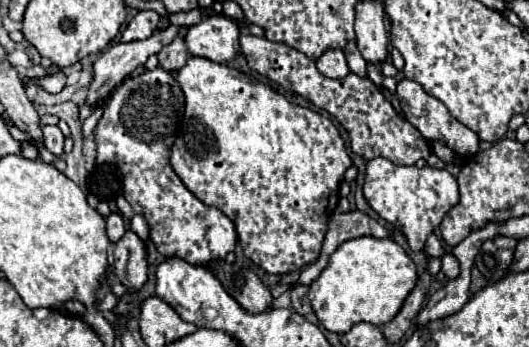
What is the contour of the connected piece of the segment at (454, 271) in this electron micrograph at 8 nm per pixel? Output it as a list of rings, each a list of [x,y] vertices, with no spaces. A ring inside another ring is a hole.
[[[445,255],[445,257],[441,257],[441,271],[445,273],[445,277],[447,279],[455,279],[457,275],[459,275],[459,263],[457,263],[457,259],[453,257],[453,255]]]

